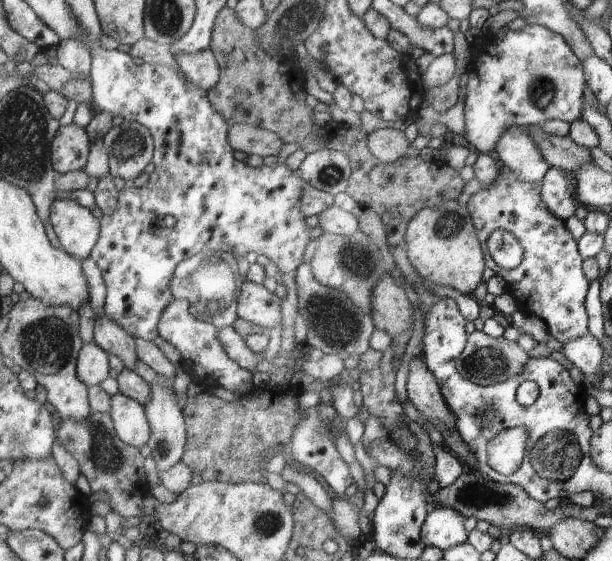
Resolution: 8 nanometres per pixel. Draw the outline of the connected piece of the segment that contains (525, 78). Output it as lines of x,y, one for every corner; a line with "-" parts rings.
527,25
523,26
521,30
507,30
501,34
500,32
493,34
489,32
488,34
482,34
482,44
479,45
475,52
476,55
471,57
471,61
467,67
467,99
465,101
465,134
463,137
470,142
471,146
474,146
481,153
490,153
493,154
495,147
498,146
499,141
503,138
503,135
506,134
507,128
514,126
532,126
536,125
542,127
544,123
547,123
547,120
558,119
562,122
567,122
569,124
573,123
575,120
580,120
583,112
583,100
585,94
585,78
582,68
582,63
577,56
573,53
573,50
567,45
567,40
561,34
551,32
549,28
544,28
543,26
538,25

